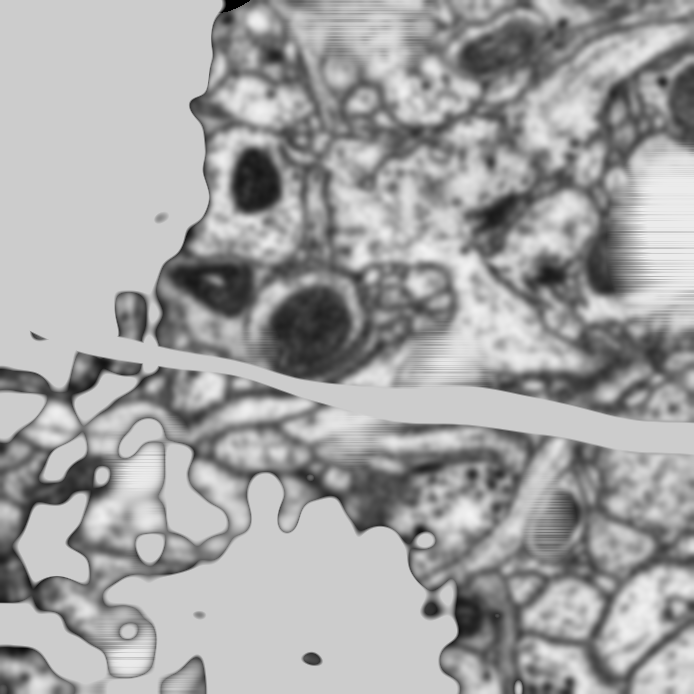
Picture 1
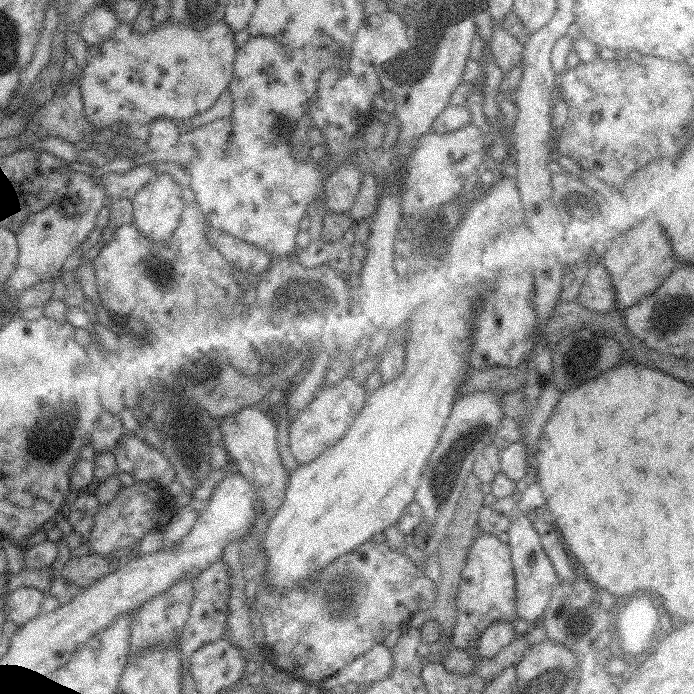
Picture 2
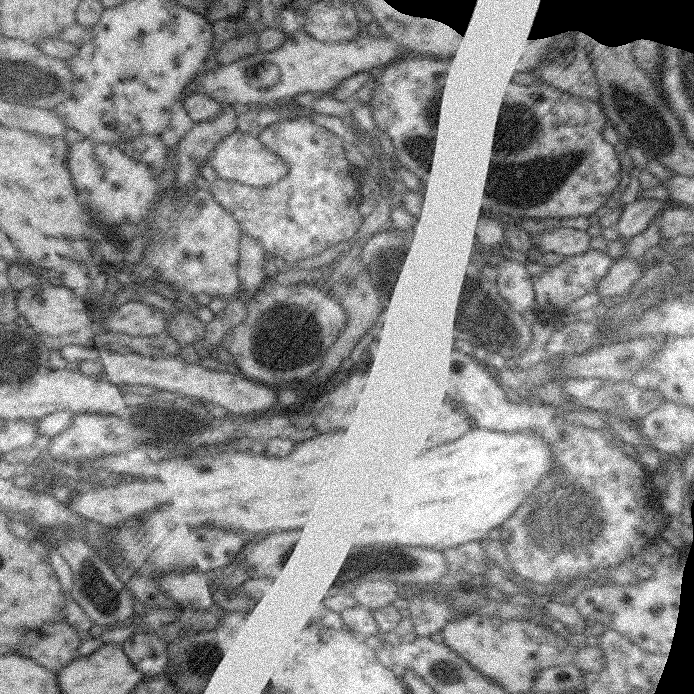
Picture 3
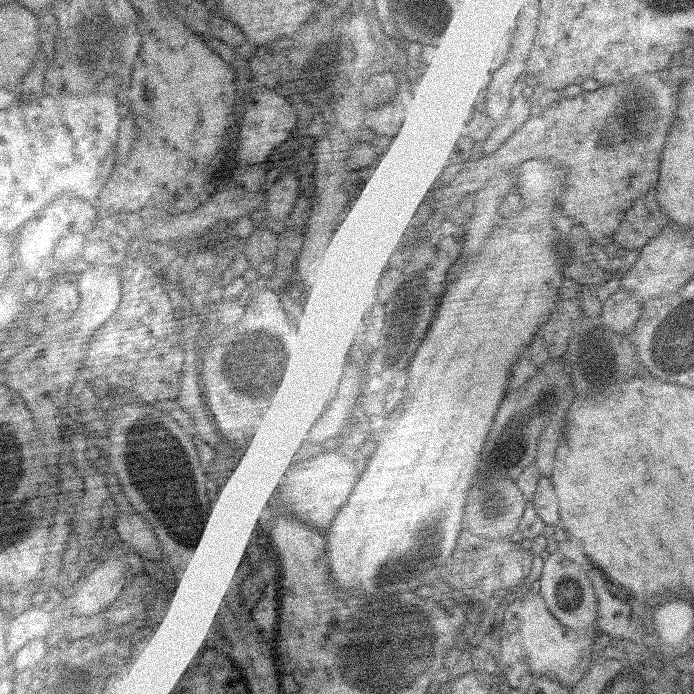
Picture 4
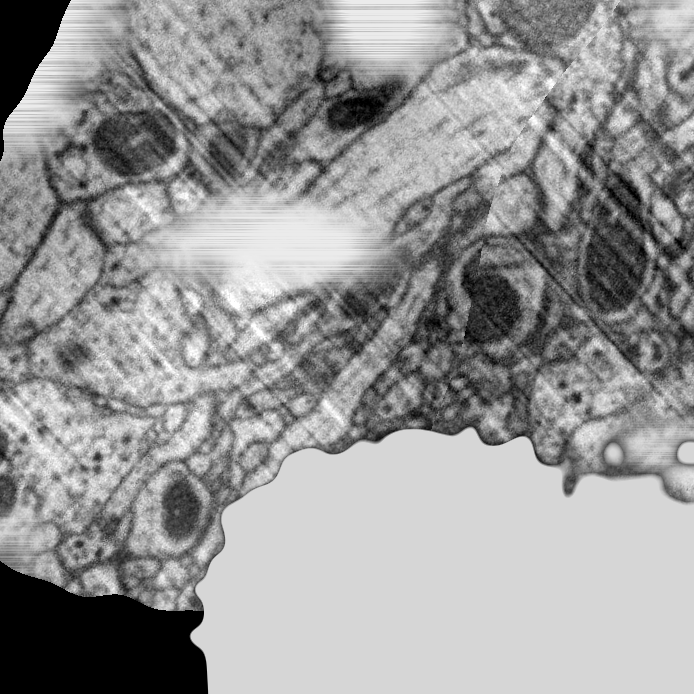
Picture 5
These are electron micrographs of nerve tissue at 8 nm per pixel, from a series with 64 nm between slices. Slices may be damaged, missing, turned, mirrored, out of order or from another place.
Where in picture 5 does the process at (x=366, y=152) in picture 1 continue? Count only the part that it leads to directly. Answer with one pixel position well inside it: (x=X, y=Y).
(x=676, y=389)

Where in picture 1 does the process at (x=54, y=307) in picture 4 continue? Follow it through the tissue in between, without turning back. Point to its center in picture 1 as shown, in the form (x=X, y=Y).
(x=241, y=195)

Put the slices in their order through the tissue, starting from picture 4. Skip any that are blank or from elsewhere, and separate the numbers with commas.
4, 5, 3, 2, 1

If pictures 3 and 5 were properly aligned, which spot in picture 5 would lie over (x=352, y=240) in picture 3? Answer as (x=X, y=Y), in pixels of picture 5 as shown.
(x=601, y=327)

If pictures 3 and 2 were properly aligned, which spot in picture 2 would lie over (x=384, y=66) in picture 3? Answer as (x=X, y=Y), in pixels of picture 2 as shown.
(x=15, y=314)

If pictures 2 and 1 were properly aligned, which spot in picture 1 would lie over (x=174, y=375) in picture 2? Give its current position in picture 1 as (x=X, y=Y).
(x=200, y=280)

